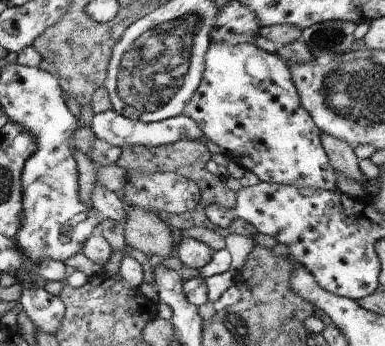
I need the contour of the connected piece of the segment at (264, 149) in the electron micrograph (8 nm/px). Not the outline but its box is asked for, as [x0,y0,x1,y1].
[181,43,338,189]

